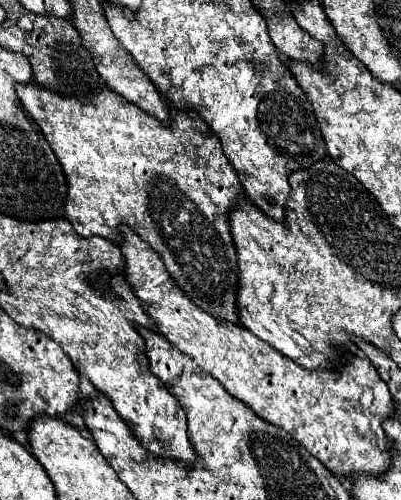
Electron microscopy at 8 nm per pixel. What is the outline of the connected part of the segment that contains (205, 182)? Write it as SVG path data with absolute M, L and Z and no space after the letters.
M38 83L16 85L16 95L26 113L30 113L30 117L42 129L62 165L68 185L64 211L76 233L82 237L100 235L120 243L120 223L130 225L138 237L142 237L160 255L170 277L184 289L194 305L212 317L240 325L236 309L238 265L234 241L228 229L228 211L244 191L236 171L222 153L220 139L210 131L200 115L196 115L192 109L180 111L178 107L168 105L170 121L158 121L134 103L126 101L122 95L102 85L94 89L90 101L48 91L38 87Z

